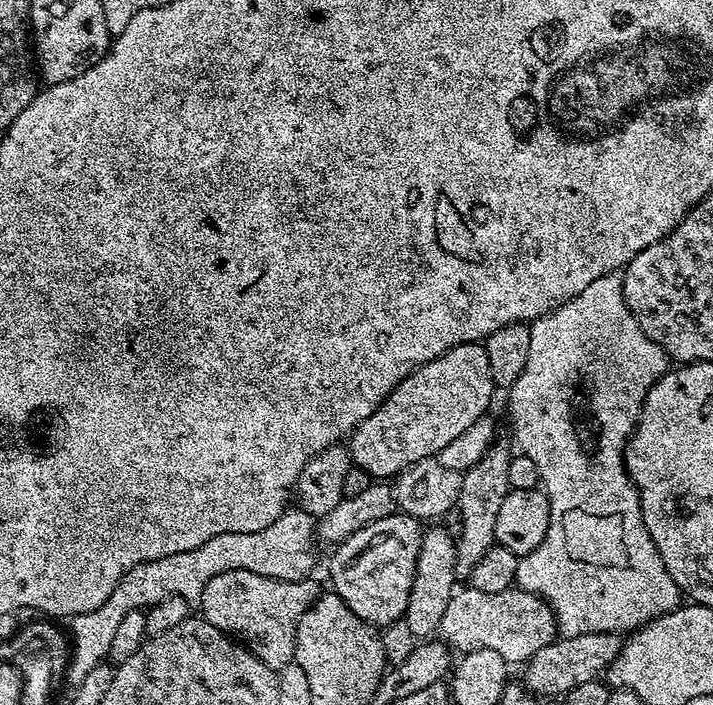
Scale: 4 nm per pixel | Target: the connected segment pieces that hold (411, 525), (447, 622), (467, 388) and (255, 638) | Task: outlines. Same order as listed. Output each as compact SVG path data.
M393 514L378 522L370 522L370 526L358 530L341 544L335 545L333 552L336 553L332 556L331 591L340 596L342 602L346 602L346 606L350 606L350 610L354 610L354 614L358 614L358 618L362 618L369 626L383 630L387 624L404 619L404 611L410 602L410 590L414 582L421 535L421 521L407 514Z
M464 586L452 593L450 606L446 606L446 614L442 614L438 636L457 653L494 650L494 654L502 654L509 666L524 666L542 646L557 639L558 633L556 615L544 597L515 586L498 594L486 594L483 590Z
M483 343L459 344L449 352L423 364L414 370L389 396L352 431L346 447L352 453L355 467L366 470L374 478L395 478L405 472L414 462L439 457L442 446L447 446L458 434L463 434L478 418L489 411L494 385L490 378L490 362L486 362Z
M226 570L202 590L198 601L203 619L226 635L235 637L249 652L273 670L281 670L296 659L296 631L302 614L315 602L318 589L311 579L279 580L250 570Z

